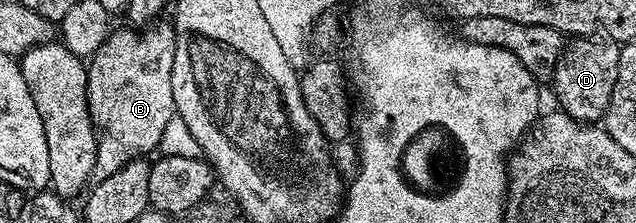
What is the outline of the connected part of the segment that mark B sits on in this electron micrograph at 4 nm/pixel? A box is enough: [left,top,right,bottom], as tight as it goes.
[87,21,176,181]

